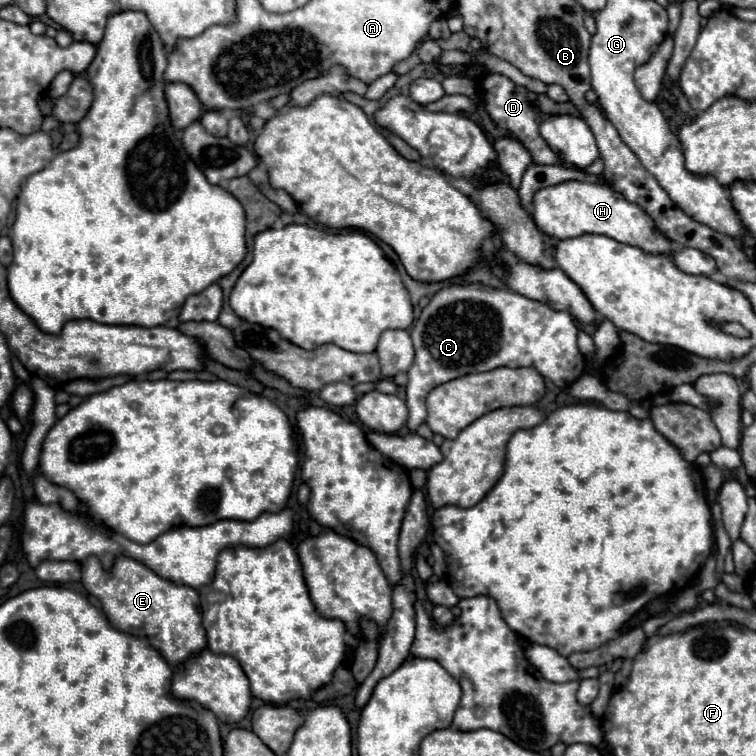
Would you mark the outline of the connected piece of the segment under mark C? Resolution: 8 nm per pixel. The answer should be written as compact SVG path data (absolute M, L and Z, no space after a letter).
M450 284L434 294L428 306L422 310L420 318L412 324L410 336L416 348L416 360L408 370L408 384L406 384L406 404L410 410L408 428L416 432L420 424L426 420L426 396L438 384L454 380L458 376L470 372L486 372L500 366L520 368L532 366L544 378L552 380L556 386L570 386L586 372L586 358L580 354L576 346L578 328L574 318L568 312L560 312L542 304L538 300L528 300L522 294L502 288L490 288L484 284Z

